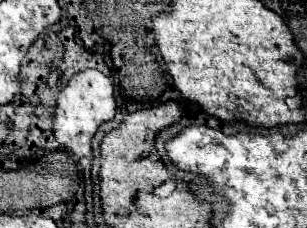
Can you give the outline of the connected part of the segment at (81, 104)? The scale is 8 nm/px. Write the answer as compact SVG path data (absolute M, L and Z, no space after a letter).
M87 69L87 71L73 75L69 85L59 93L57 105L55 105L55 115L53 115L53 119L55 119L53 133L55 133L57 141L61 145L65 145L67 151L71 151L71 155L77 159L77 163L81 163L83 167L89 169L89 161L93 157L91 141L93 141L97 129L105 121L113 119L113 115L115 115L115 87L111 83L111 79L105 77L97 69Z

